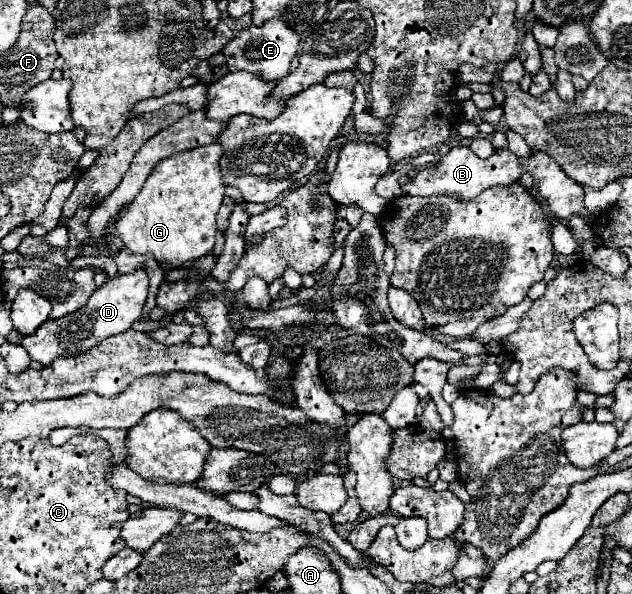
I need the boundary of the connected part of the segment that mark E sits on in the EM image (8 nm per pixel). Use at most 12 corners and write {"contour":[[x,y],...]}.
{"contour":[[284,21],[252,25],[222,53],[232,73],[276,83],[300,35]]}

